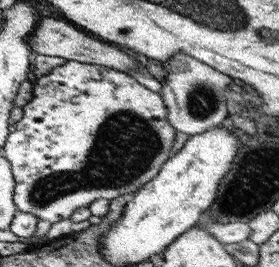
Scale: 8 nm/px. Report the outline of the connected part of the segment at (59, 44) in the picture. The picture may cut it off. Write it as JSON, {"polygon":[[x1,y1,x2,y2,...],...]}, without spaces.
{"polygon":[[40,16,34,28,28,34,26,43,30,45,30,51,40,55,62,57,65,61,93,64,94,67,106,68,109,71,127,73,128,70,138,67,136,60,118,49,116,46,101,42,92,36,87,36,68,21]]}

